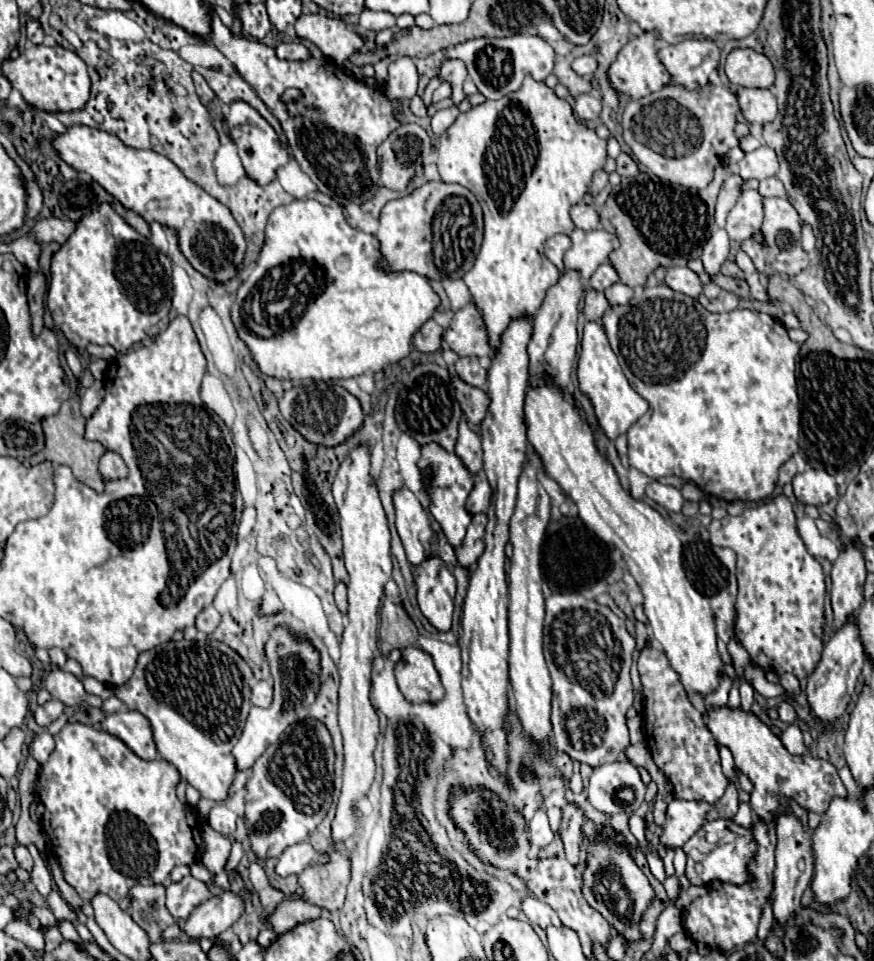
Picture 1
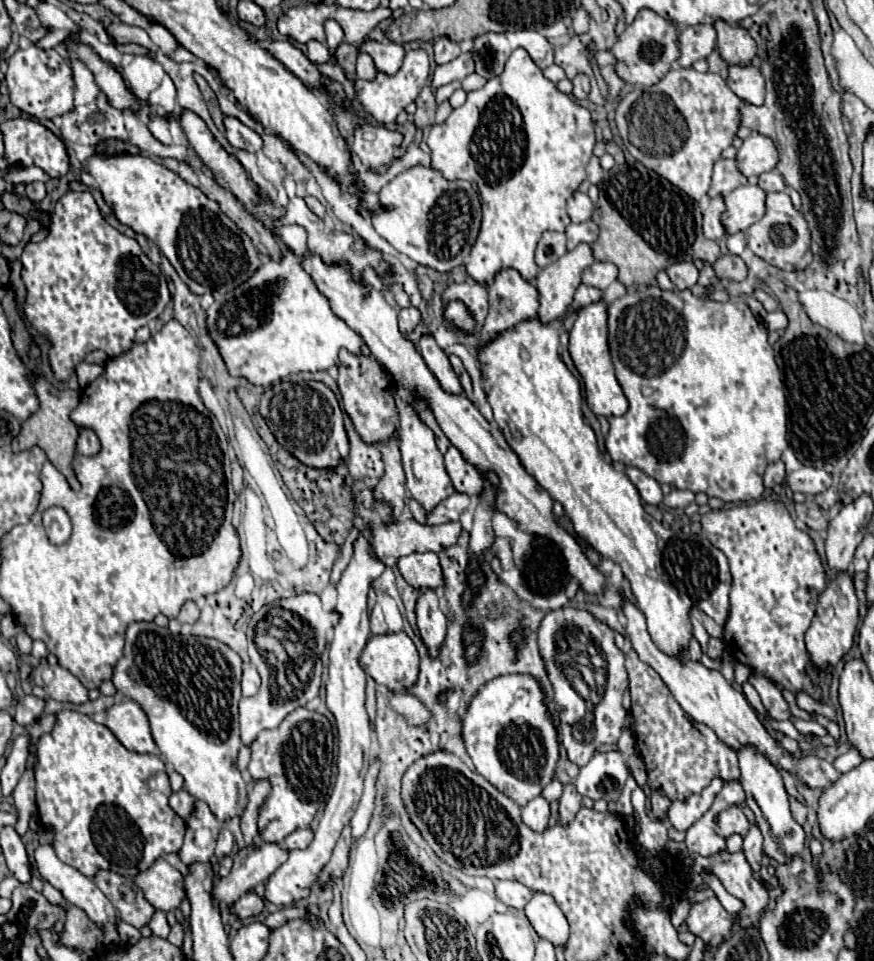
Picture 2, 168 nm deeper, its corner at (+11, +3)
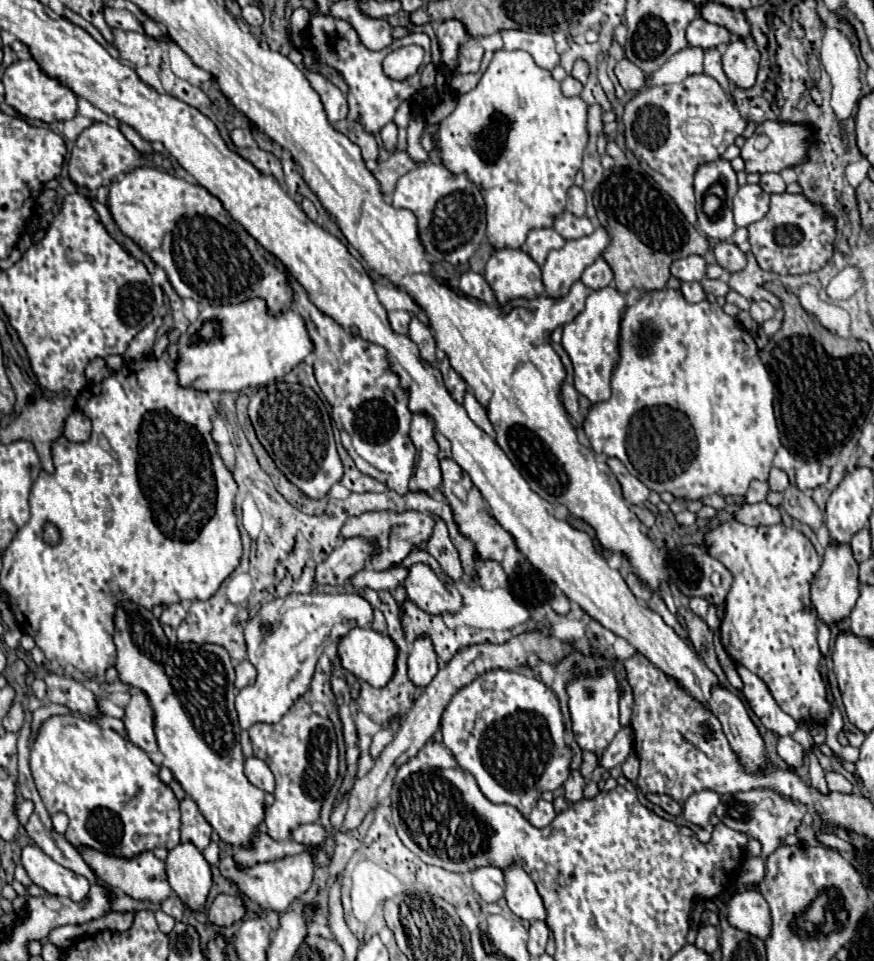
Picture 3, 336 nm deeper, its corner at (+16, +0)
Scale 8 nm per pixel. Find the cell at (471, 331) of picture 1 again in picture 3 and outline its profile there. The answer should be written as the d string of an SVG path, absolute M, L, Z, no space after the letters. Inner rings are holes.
M468 271L468 273L464 273L464 275L460 277L458 289L460 289L464 295L470 295L470 297L480 299L480 301L484 301L484 303L494 303L494 301L496 301L496 299L494 299L494 293L492 293L492 289L486 285L484 277L478 275L478 273L472 273L472 271Z

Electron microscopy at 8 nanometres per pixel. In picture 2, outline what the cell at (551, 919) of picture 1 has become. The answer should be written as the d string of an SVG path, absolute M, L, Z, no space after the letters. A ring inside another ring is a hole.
M495 880L495 894L503 904L523 910L523 906L529 902L531 890L515 880Z

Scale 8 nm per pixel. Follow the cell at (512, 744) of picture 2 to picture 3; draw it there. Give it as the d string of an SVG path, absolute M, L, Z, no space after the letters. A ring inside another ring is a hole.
M494 669L480 675L452 697L452 701L444 709L440 729L444 735L444 745L452 751L458 765L464 771L472 773L480 791L492 803L508 803L516 807L524 817L530 815L532 807L536 807L544 791L562 787L570 773L568 765L572 751L564 743L564 721L558 697L552 693L550 687L534 677L524 677L504 669Z

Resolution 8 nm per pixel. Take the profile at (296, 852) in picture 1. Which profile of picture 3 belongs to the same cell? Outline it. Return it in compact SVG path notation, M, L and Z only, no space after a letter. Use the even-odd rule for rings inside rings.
M318 823L300 825L296 831L292 831L292 839L296 843L304 843L304 845L318 845L326 839L326 831Z

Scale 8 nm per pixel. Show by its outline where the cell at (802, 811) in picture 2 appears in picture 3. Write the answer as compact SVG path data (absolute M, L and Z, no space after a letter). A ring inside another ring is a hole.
M752 789L752 791L744 791L744 793L736 793L736 795L722 795L720 803L716 807L716 817L724 825L742 831L748 837L758 839L762 843L762 855L770 855L772 851L776 851L782 845L782 839L788 833L796 833L796 829L802 823L804 811L798 803L794 803L792 799L784 799L784 795L780 795L776 791Z

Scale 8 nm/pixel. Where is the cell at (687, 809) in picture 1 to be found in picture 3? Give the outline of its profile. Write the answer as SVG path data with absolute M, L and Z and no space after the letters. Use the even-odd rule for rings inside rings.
M698 791L690 795L682 805L682 817L694 825L704 827L708 823L708 817L714 813L718 801L720 795L716 795L716 791Z

